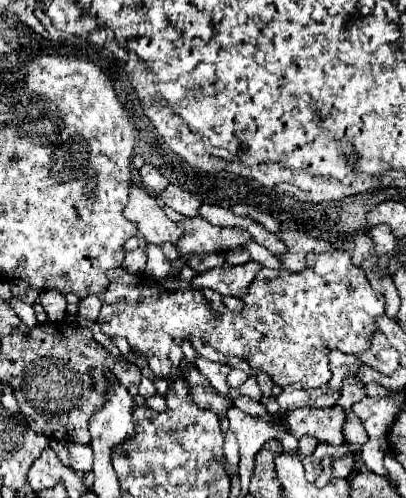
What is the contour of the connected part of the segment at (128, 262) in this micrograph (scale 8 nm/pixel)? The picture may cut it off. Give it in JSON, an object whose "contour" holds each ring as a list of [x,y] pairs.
{"contour":[[[136,248],[134,252],[126,254],[126,258],[124,258],[124,268],[126,268],[128,272],[134,272],[134,274],[144,272],[144,268],[146,268],[146,252],[144,252],[142,248]]]}

